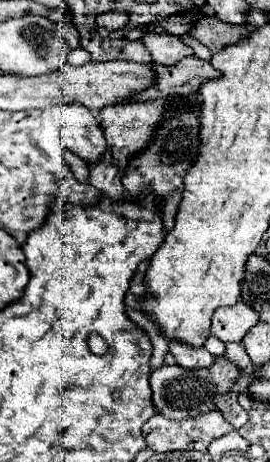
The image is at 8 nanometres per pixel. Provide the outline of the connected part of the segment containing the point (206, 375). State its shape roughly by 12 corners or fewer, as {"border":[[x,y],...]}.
{"border":[[161,365],[151,373],[155,413],[181,421],[215,409],[243,369]]}

